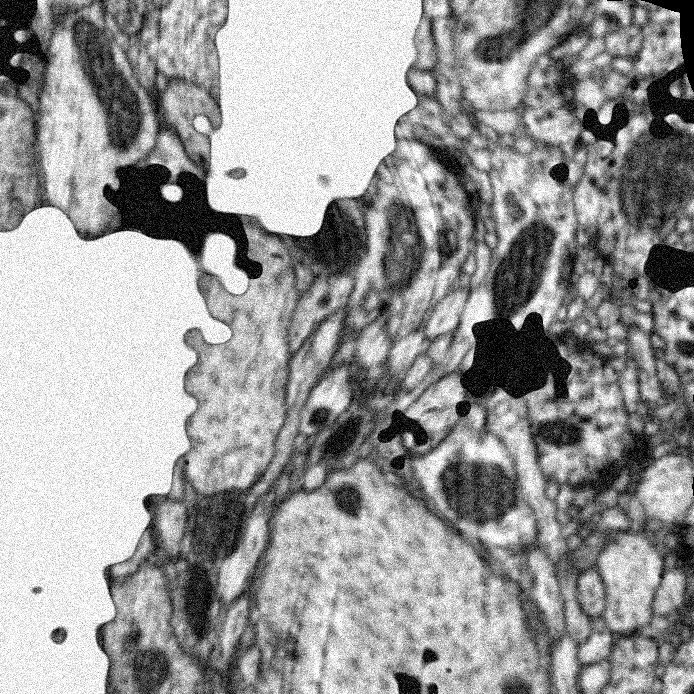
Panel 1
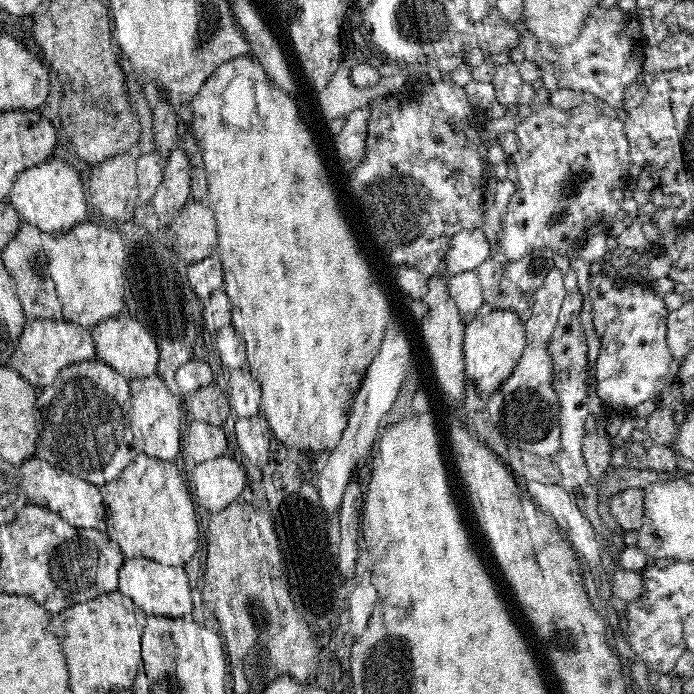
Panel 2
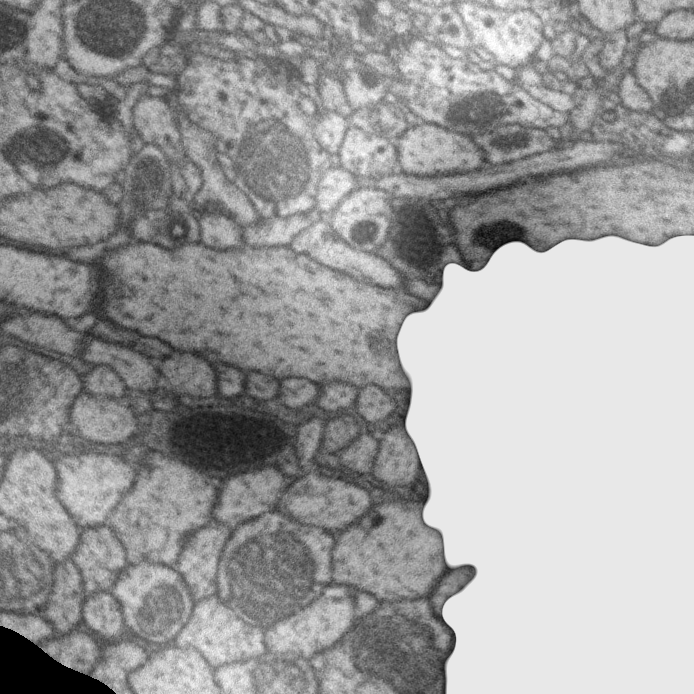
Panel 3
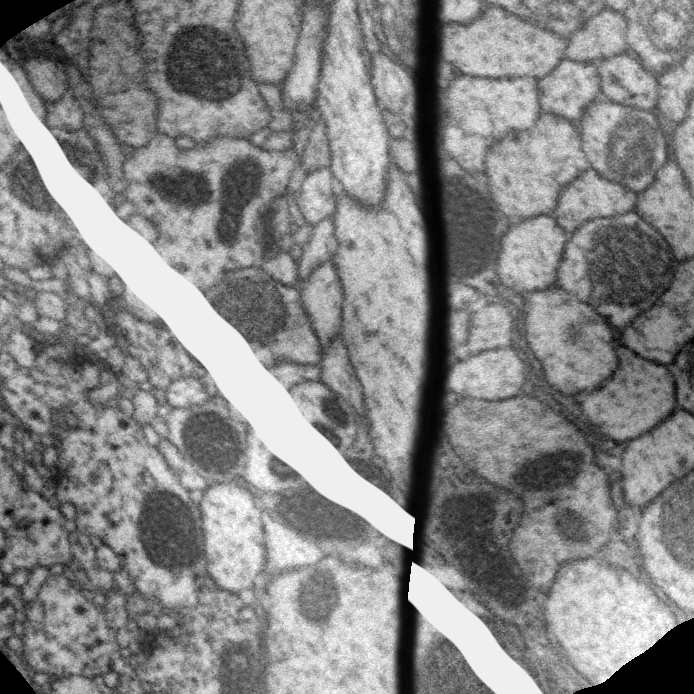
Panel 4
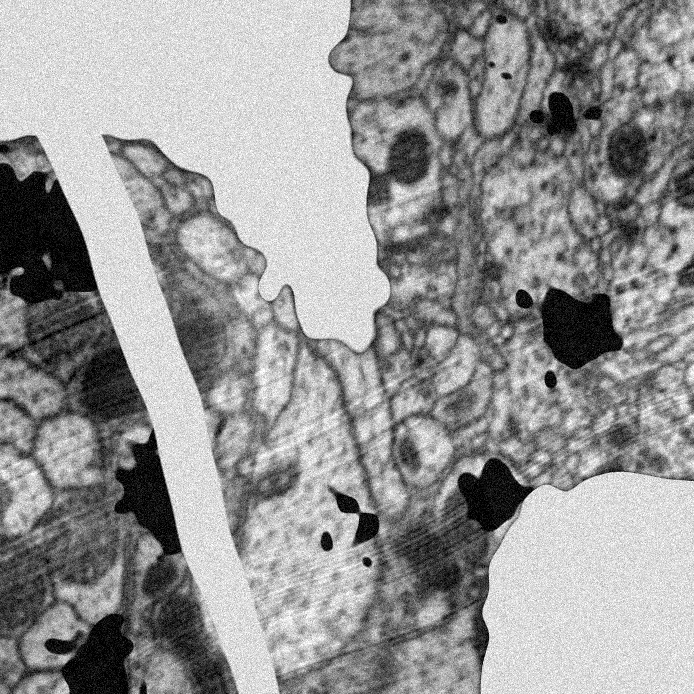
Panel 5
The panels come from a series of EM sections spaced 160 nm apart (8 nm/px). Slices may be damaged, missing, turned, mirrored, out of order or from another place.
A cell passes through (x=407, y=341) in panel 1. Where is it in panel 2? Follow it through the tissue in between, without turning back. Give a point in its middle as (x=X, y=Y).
(x=441, y=328)

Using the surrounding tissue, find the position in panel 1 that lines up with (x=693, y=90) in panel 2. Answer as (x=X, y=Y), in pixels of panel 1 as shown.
(x=632, y=138)

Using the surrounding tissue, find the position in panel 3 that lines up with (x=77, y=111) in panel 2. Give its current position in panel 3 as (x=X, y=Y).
(x=14, y=422)

